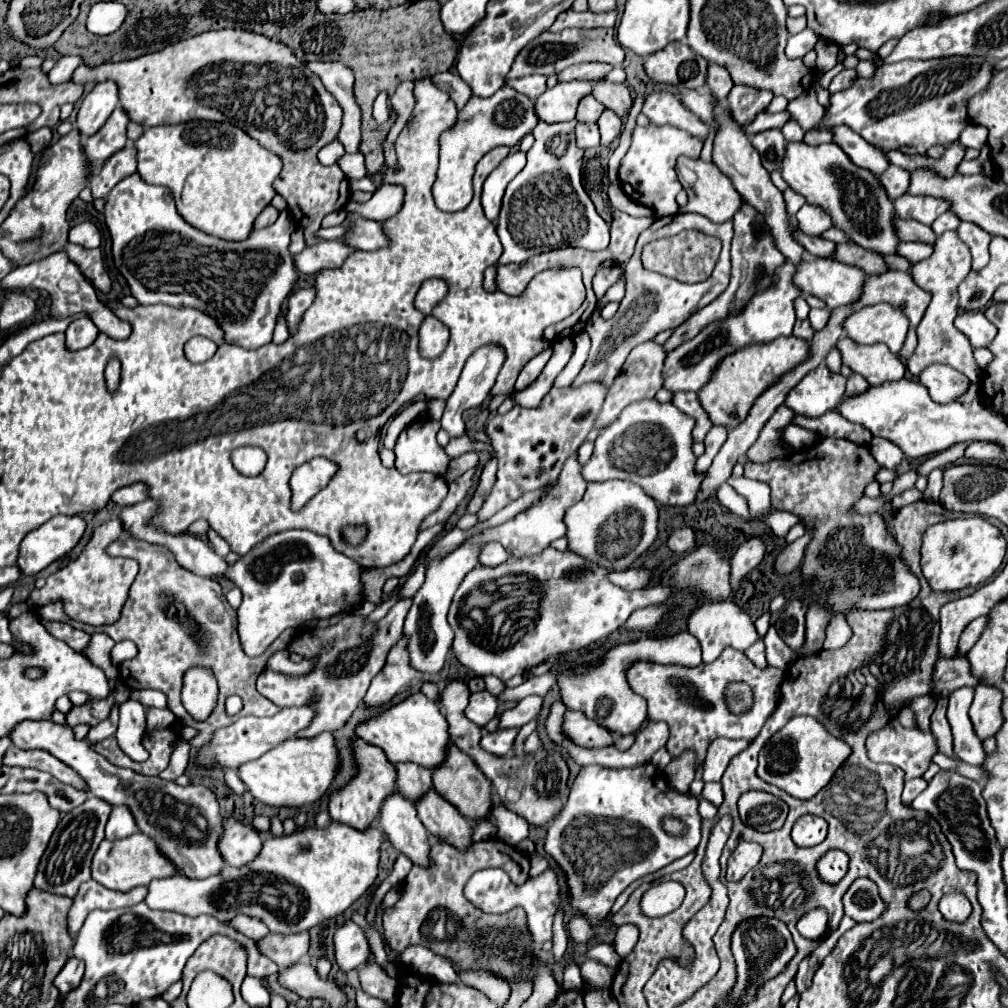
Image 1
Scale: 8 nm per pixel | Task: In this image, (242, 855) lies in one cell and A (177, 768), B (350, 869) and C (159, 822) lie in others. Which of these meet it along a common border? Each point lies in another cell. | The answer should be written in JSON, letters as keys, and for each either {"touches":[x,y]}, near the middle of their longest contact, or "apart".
{"A":"apart","B":{"touches":[249,861]},"C":{"touches":[219,841]}}

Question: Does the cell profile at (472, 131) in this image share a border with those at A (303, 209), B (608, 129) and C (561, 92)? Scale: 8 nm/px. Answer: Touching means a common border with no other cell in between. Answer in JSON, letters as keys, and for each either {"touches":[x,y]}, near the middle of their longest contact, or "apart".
{"A":"apart","B":"apart","C":{"touches":[535,112]}}

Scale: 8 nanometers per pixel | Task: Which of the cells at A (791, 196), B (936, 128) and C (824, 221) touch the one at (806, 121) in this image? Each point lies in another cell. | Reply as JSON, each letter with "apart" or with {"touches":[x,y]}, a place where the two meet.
{"A":"apart","B":{"touches":[822,118]},"C":"apart"}

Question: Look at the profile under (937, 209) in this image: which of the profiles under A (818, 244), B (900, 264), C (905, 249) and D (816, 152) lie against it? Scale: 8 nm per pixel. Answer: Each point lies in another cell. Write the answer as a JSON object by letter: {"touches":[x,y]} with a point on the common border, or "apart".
{"A":"apart","B":"apart","C":"apart","D":{"touches":[893,208]}}

